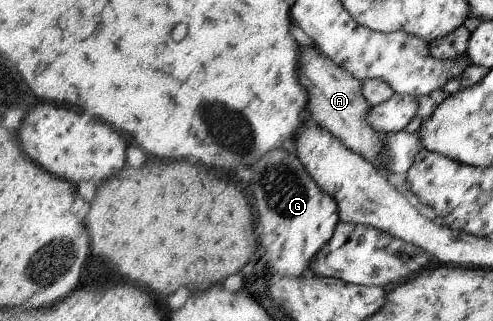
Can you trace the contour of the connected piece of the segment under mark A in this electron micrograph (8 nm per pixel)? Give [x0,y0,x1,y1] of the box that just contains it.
[299,46,387,172]

